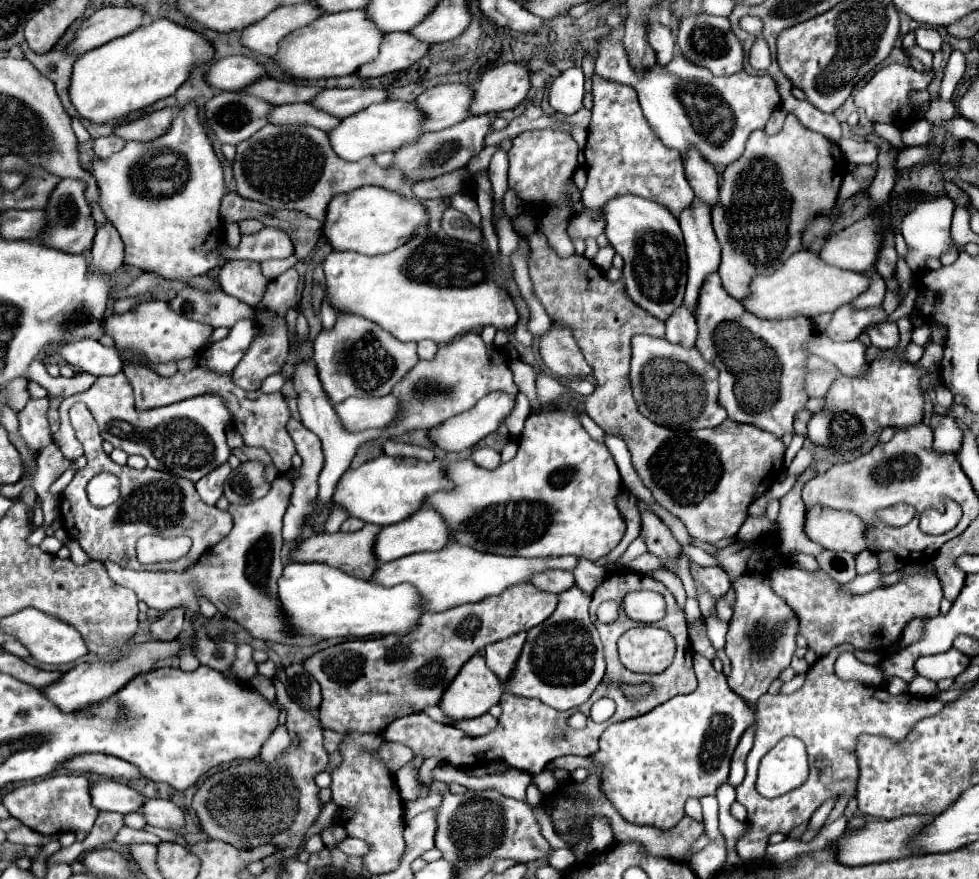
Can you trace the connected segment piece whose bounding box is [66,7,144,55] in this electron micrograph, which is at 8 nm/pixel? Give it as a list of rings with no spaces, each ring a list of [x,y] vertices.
[[[104,7],[82,21],[66,51],[82,55],[116,37],[122,37],[142,25],[144,11],[138,7]]]

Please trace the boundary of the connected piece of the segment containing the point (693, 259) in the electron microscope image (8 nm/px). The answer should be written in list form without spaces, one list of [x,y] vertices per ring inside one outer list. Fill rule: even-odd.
[[[694,197],[692,205],[682,211],[678,221],[688,255],[688,285],[684,303],[688,309],[694,309],[704,277],[716,271],[720,265],[720,245],[710,225],[710,207],[698,197]]]

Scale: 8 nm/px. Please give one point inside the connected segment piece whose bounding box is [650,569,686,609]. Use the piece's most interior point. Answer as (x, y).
(671, 581)

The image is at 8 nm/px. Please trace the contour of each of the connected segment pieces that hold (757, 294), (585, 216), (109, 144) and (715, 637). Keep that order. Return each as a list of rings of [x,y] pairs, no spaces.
[[[802,249],[784,261],[774,273],[754,275],[750,291],[740,299],[742,307],[760,319],[788,319],[788,317],[816,317],[820,313],[834,313],[840,305],[852,303],[868,289],[868,275],[828,267],[814,251]]]
[[[586,209],[582,215],[574,217],[566,229],[570,239],[596,239],[604,231],[604,221],[598,209]]]
[[[108,135],[108,137],[100,137],[100,139],[94,139],[94,153],[100,157],[100,159],[106,159],[114,153],[118,153],[122,147],[126,145],[126,141],[120,141],[120,137],[116,135]]]
[[[714,615],[708,617],[706,623],[708,623],[708,639],[712,641],[712,647],[714,647],[716,651],[724,649],[724,637],[726,637],[728,625],[722,623],[722,621],[718,621]]]

